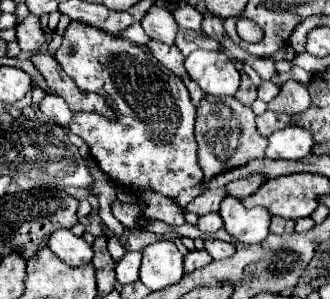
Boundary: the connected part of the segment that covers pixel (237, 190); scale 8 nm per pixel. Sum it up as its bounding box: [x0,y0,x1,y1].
[226,175,264,199]

